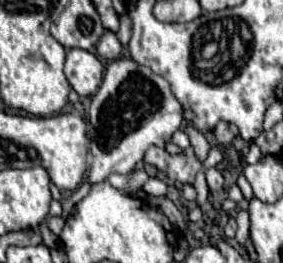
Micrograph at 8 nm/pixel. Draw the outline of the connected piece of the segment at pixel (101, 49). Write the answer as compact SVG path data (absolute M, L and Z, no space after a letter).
M106 32L106 34L100 38L96 50L98 50L98 54L100 54L102 58L108 58L108 60L116 60L116 58L122 56L122 44L118 42L118 38L116 38L114 32Z

